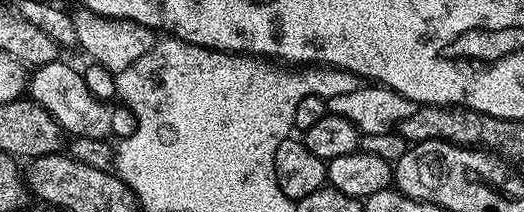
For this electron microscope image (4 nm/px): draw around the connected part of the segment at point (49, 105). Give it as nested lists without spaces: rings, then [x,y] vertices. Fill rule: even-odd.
[[[57,58],[46,66],[35,69],[30,76],[30,96],[42,105],[57,120],[69,137],[108,140],[112,135],[112,112],[109,105],[86,90],[83,71],[79,67],[71,68]]]

